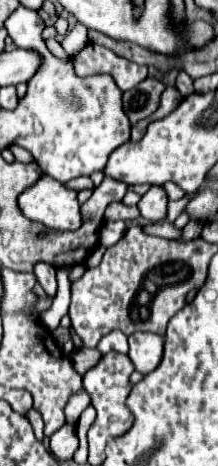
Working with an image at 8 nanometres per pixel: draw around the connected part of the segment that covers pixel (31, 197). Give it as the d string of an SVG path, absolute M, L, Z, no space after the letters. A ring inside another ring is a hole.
M42 176L32 188L18 196L22 212L52 230L78 230L82 226L76 192L50 176Z

